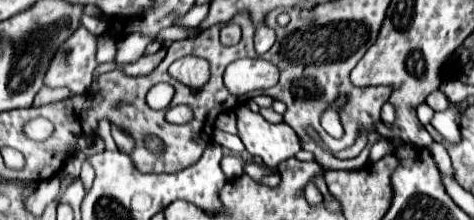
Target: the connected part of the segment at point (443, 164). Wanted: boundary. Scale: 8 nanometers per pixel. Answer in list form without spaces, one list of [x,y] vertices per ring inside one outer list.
[[[431,142],[427,148],[429,148],[429,152],[431,152],[435,164],[439,166],[439,170],[443,170],[445,174],[453,176],[453,166],[451,166],[451,160],[449,160],[447,150],[445,150],[441,144],[437,144],[437,142]]]

